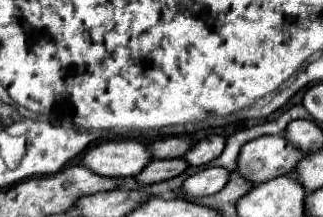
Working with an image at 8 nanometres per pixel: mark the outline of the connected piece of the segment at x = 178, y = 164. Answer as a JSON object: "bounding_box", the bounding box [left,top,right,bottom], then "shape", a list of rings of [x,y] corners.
{"bounding_box":[137,157,187,185],"shape":[[[181,157],[171,159],[171,161],[151,161],[139,175],[137,181],[143,185],[151,185],[151,183],[159,183],[159,181],[167,181],[173,179],[177,175],[181,175],[187,169],[187,161]]]}

